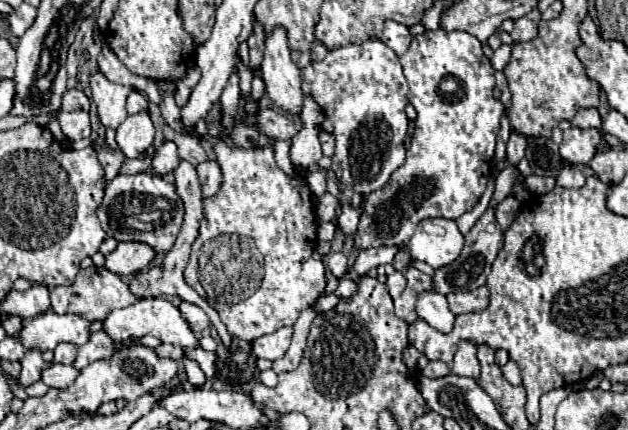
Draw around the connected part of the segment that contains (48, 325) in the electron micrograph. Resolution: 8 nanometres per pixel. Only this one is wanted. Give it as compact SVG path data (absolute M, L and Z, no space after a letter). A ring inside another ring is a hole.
M52 309L46 313L36 315L34 319L24 321L22 331L16 335L16 339L26 349L38 349L38 351L52 351L58 343L74 343L82 345L88 341L88 321L78 315L58 315Z

